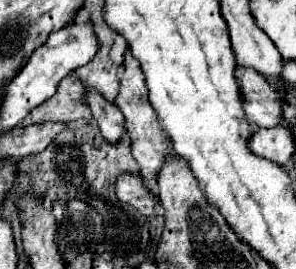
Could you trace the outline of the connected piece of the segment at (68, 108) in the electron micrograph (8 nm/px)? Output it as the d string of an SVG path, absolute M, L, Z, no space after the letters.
M70 73L62 83L60 89L44 101L44 105L36 107L30 117L32 123L42 123L42 121L58 121L58 123L74 123L84 119L86 123L92 121L92 111L84 101L84 85L76 77L76 73Z

